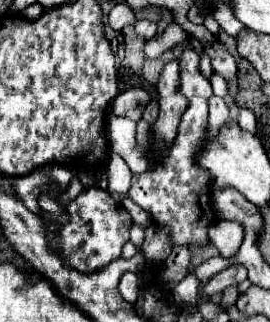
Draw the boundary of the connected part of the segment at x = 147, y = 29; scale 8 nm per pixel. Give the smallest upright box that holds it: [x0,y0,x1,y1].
[135,21,157,39]

